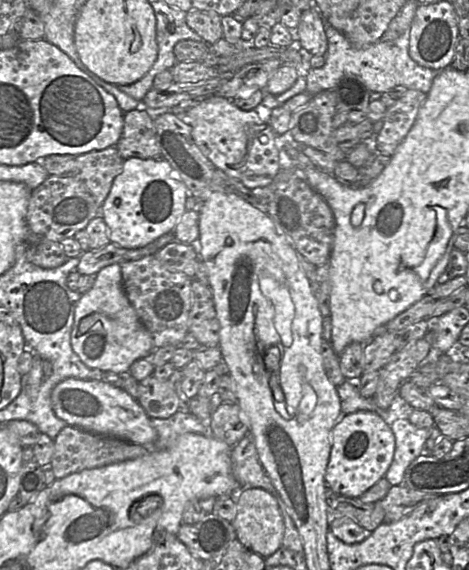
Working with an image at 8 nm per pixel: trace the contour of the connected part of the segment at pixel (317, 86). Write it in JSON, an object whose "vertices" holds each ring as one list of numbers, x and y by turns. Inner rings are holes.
{"vertices":[[323,16,322,22,328,43,325,64,321,68,311,68,305,78,306,92,312,97,322,91,334,89,340,79,346,75,356,76,370,92,385,93,401,85,427,94,434,78,442,71,419,65,410,57,408,48,399,48,393,43,382,40,357,48]]}

